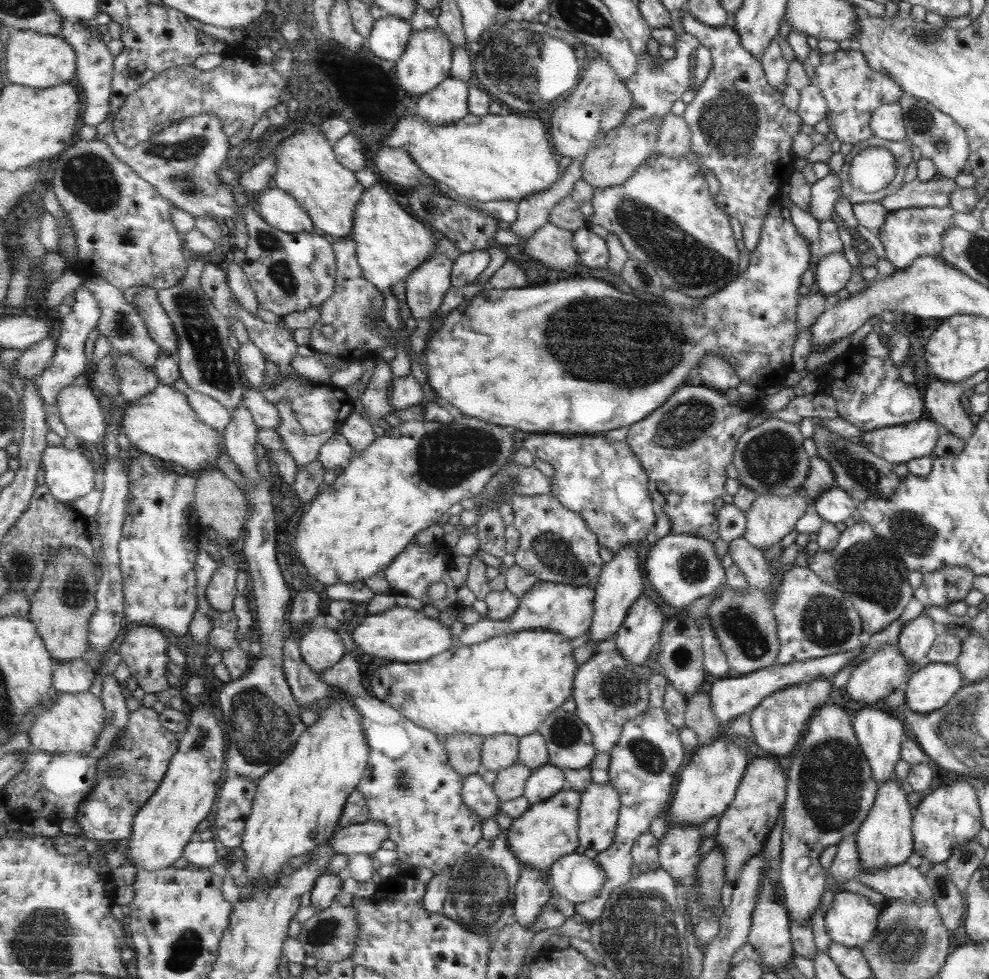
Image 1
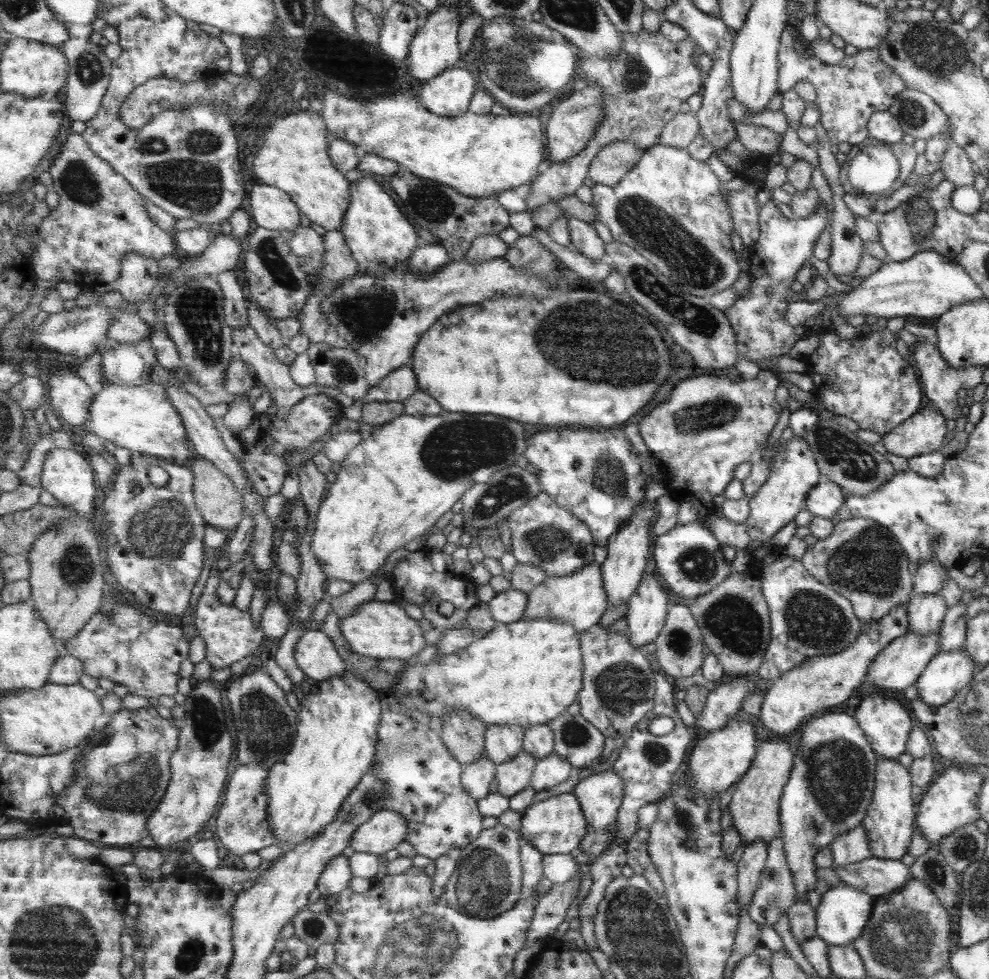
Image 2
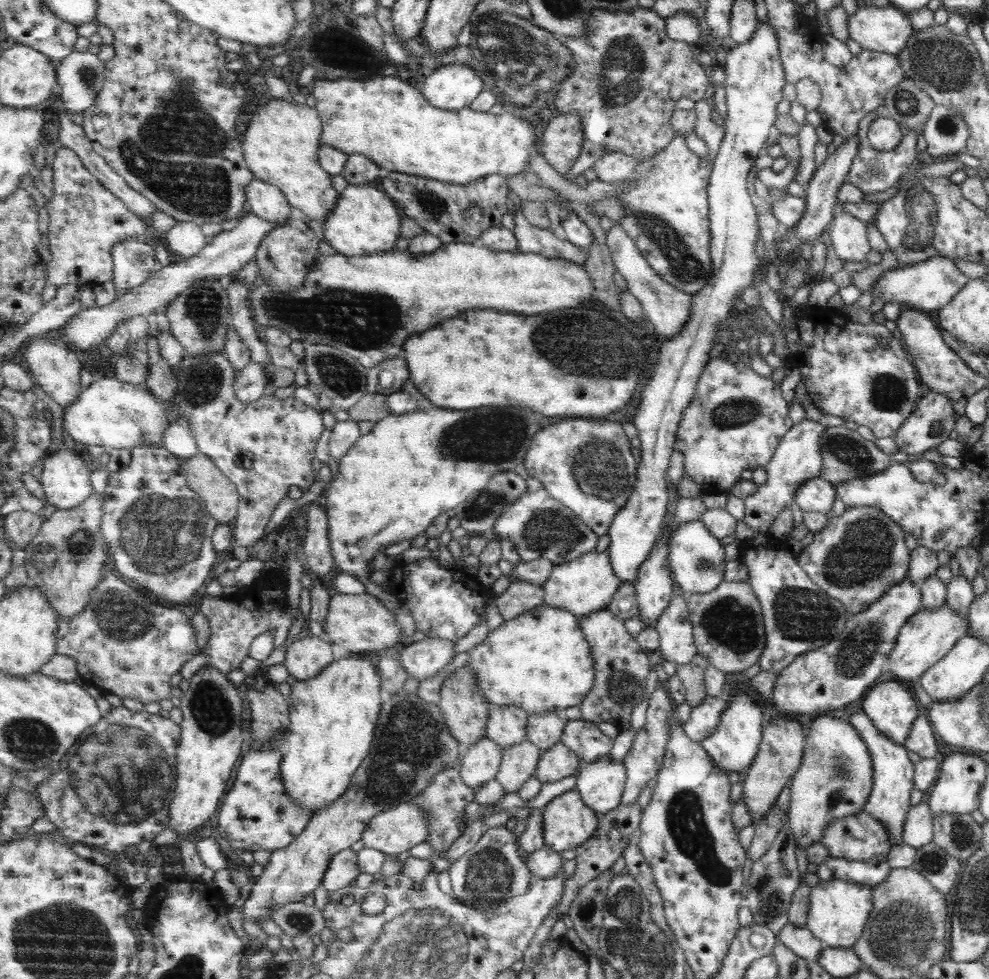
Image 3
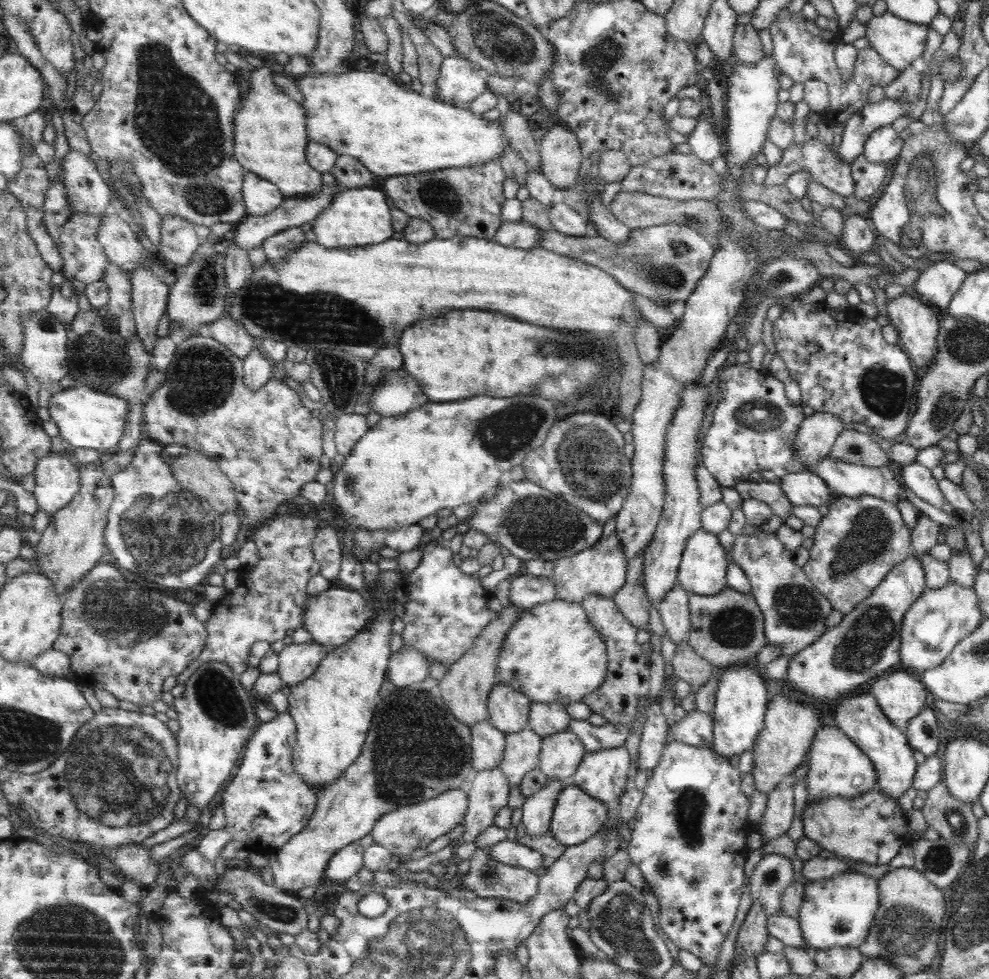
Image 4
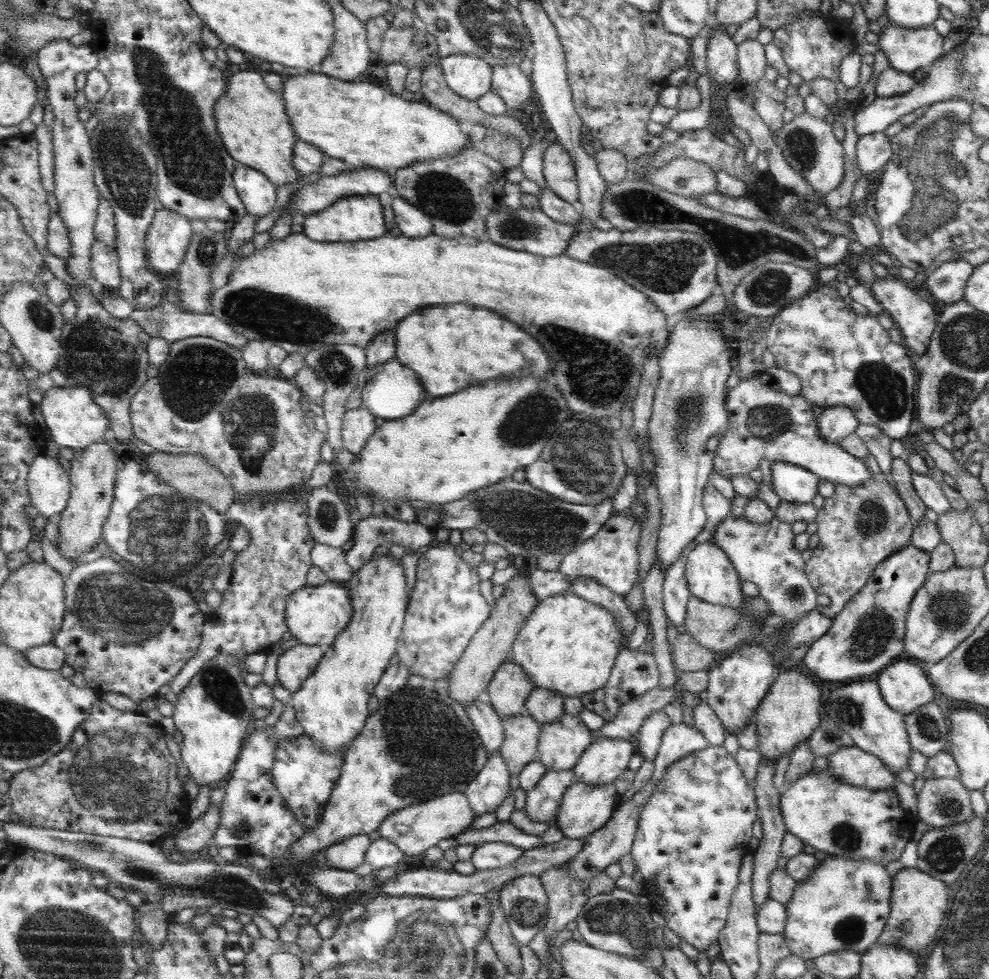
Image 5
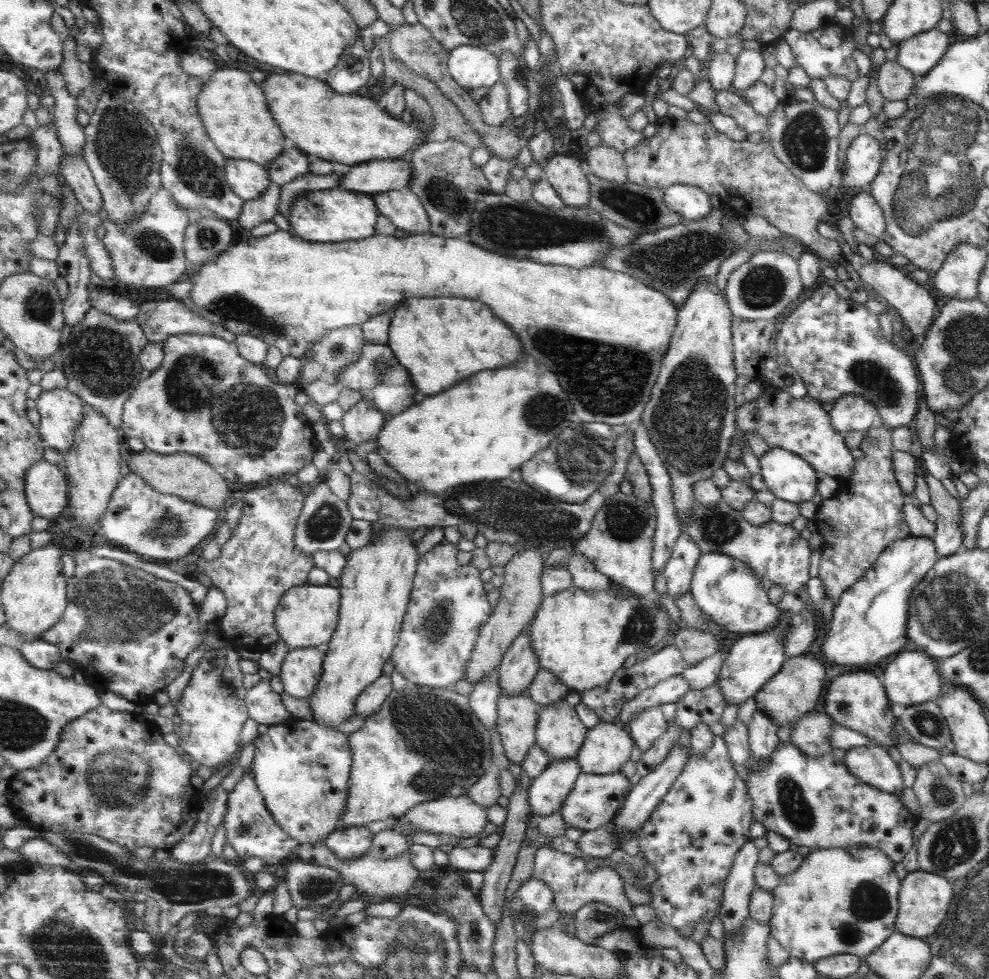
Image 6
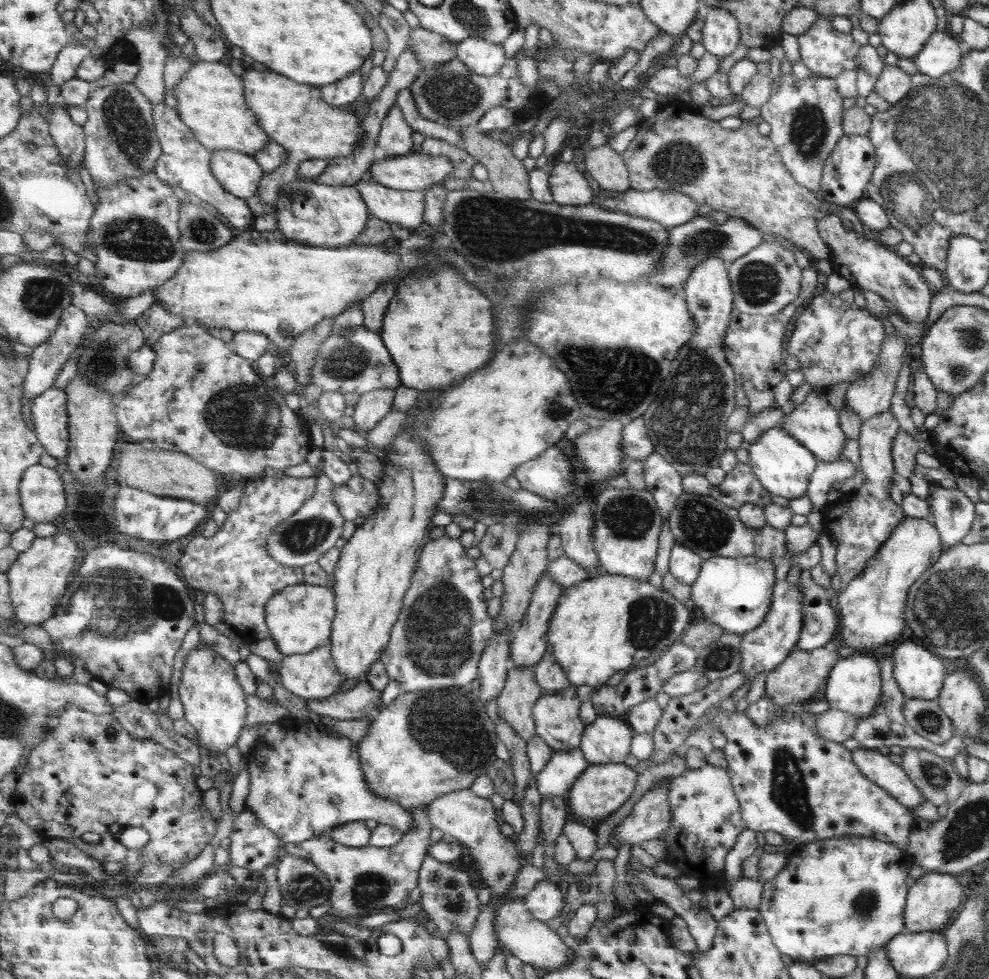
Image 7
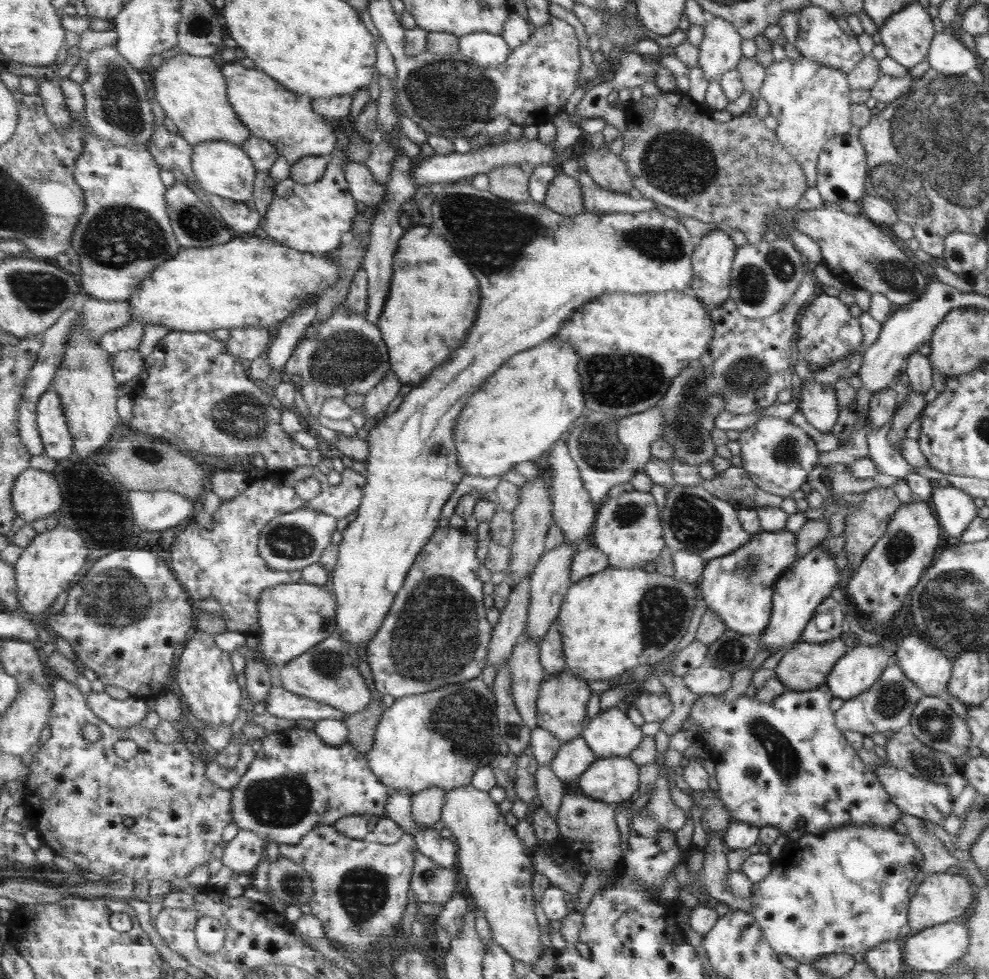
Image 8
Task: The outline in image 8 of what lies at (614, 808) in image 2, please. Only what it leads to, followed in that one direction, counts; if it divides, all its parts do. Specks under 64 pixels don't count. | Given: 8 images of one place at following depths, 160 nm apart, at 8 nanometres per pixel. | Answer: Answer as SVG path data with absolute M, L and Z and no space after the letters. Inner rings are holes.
M613 707L605 711L601 710L587 724L581 736L594 750L599 759L607 757L628 757L631 752L643 742L645 738L640 724L633 721L633 715L628 713L626 707Z

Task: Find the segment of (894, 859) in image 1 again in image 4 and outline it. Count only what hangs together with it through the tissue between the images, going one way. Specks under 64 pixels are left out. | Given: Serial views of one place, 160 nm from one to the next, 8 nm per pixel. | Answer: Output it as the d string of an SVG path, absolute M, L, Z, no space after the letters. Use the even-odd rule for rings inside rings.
M868 692L835 700L833 720L833 724L871 761L876 772L876 785L884 795L897 800L912 786L917 766L912 757L914 750L907 744L905 735L880 711Z

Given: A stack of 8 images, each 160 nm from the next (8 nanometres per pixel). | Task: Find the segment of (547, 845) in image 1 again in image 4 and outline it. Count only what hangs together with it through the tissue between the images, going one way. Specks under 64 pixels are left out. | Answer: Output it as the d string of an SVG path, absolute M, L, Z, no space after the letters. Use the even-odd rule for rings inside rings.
M568 781L559 795L550 832L565 847L581 844L610 819L611 806Z

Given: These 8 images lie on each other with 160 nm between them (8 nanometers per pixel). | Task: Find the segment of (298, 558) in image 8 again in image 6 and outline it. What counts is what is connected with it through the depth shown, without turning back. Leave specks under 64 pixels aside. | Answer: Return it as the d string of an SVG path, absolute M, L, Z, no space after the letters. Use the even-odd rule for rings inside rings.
M322 482L306 496L302 513L297 521L295 547L307 555L314 555L317 551L338 550L341 544L345 543L353 519L348 501L337 497L331 488Z

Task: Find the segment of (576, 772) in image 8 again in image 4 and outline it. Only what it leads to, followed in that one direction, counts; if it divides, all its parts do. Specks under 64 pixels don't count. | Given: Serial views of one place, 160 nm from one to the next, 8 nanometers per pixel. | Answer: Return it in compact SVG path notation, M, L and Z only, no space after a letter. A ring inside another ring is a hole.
M550 780L535 794L526 797L521 822L527 827L530 837L541 838L551 830L554 810L565 785L565 781Z

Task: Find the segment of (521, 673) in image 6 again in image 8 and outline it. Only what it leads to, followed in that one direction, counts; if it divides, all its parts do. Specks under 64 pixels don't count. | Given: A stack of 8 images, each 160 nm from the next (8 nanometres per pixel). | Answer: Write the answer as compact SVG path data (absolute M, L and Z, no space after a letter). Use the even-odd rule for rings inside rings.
M567 542L563 546L559 546L559 548L555 548L555 550L547 551L543 558L539 560L534 573L530 576L531 604L526 631L539 646L560 615L566 594L574 583L571 574L571 563L573 563L573 556L577 552L577 546Z

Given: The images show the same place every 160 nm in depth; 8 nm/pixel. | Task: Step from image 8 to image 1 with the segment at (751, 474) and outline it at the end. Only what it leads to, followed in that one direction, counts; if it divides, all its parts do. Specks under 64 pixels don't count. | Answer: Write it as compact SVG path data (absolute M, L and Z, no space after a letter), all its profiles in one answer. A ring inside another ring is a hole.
M833 487L819 495L812 506L823 521L837 524L849 523L855 518L857 503L857 499L851 498L838 487Z

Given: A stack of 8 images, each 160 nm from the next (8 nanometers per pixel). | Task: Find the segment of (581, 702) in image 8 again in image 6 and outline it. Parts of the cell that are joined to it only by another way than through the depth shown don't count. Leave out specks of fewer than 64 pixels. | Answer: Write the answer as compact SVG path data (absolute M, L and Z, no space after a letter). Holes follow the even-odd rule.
M566 700L552 705L538 705L538 745L554 760L573 759L582 750L587 733L583 722Z

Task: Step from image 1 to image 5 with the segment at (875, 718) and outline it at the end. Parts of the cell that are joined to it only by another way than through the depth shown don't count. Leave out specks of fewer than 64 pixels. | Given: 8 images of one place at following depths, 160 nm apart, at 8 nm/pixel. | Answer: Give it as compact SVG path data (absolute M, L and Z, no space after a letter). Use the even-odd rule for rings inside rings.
M895 660L883 667L874 680L881 699L891 710L905 716L933 700L933 687L919 665Z

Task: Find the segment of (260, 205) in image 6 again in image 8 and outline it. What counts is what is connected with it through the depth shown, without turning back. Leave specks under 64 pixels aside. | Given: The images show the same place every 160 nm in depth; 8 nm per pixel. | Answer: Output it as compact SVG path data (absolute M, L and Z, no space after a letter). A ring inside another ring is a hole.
M238 62L226 63L222 68L227 78L230 101L238 117L255 136L271 141L278 149L278 159L269 170L277 182L289 178L293 164L304 156L327 156L338 148L339 131L322 114L314 111L313 99L309 95L293 92L267 73L256 68L245 68Z

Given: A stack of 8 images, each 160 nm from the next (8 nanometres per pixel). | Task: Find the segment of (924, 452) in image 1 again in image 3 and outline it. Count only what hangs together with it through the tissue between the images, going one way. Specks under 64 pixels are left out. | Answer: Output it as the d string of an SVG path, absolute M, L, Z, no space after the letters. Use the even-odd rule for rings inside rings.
M927 388L893 435L895 448L907 455L923 454L948 439L955 420L949 399Z

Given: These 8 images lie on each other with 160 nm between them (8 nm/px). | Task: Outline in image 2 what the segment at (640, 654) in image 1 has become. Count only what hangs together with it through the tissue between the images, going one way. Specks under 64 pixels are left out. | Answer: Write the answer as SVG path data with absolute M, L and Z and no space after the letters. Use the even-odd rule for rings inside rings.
M653 574L645 575L637 592L628 602L625 616L628 636L634 646L655 643L666 627L669 596L663 582Z

